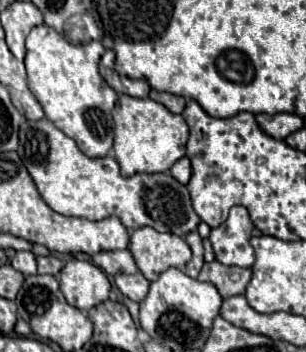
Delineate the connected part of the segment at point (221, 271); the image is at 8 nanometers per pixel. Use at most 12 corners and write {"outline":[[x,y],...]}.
{"outline":[[205,263],[199,281],[217,287],[223,299],[243,295],[251,269]]}

